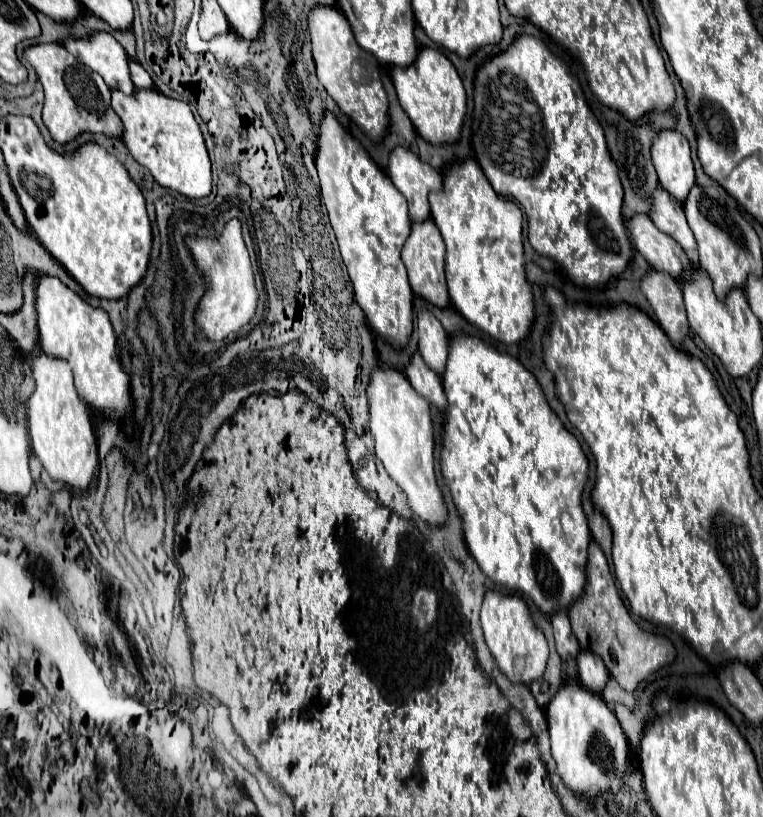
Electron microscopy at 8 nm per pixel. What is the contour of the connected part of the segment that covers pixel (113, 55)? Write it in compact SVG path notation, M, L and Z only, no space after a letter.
M97 31L85 39L69 37L63 41L63 45L83 65L99 73L109 87L119 87L119 91L123 91L125 95L131 95L135 91L127 67L129 57L113 35Z

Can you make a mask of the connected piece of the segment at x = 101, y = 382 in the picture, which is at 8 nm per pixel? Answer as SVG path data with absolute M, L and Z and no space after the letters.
M43 275L39 279L35 295L41 349L71 365L75 389L95 413L103 413L107 419L127 419L131 413L129 375L121 369L117 339L109 315L103 309L91 307L75 291L51 275Z

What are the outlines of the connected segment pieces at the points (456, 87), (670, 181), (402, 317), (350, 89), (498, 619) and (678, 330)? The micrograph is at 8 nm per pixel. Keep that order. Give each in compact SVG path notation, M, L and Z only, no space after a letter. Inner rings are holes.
M423 47L409 67L393 67L391 75L403 111L409 115L417 133L425 141L439 145L439 143L453 143L459 139L467 107L465 89L457 69L443 53L439 53L437 49Z
M661 129L653 141L651 159L661 187L683 203L695 185L691 147L685 135L677 129Z
M323 111L319 125L315 165L341 259L355 289L355 299L363 309L369 327L395 349L403 349L413 329L413 291L407 269L401 261L401 249L411 227L407 203L401 191L393 187L391 179L375 165L363 145L329 111Z
M317 5L309 11L309 37L313 43L313 59L317 65L317 77L327 93L337 101L343 113L347 113L373 141L379 141L387 129L387 95L379 77L377 61L365 53L349 27L349 21L335 7ZM355 61L361 63L361 71L353 73Z
M487 591L481 609L481 627L485 633L485 641L489 651L493 653L499 669L515 683L533 683L545 671L545 663L549 659L549 647L543 631L535 625L529 605L515 595L503 595L499 591Z
M649 269L641 279L641 291L655 311L661 329L667 333L673 345L679 347L689 333L679 281L671 275Z

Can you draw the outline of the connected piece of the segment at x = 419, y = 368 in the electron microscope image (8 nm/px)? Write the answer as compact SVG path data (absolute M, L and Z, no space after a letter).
M419 353L411 355L411 361L405 369L405 375L421 397L425 397L439 411L445 411L447 399L445 399L445 393L443 393L441 377L433 369L427 367L427 363L423 361L423 357Z

